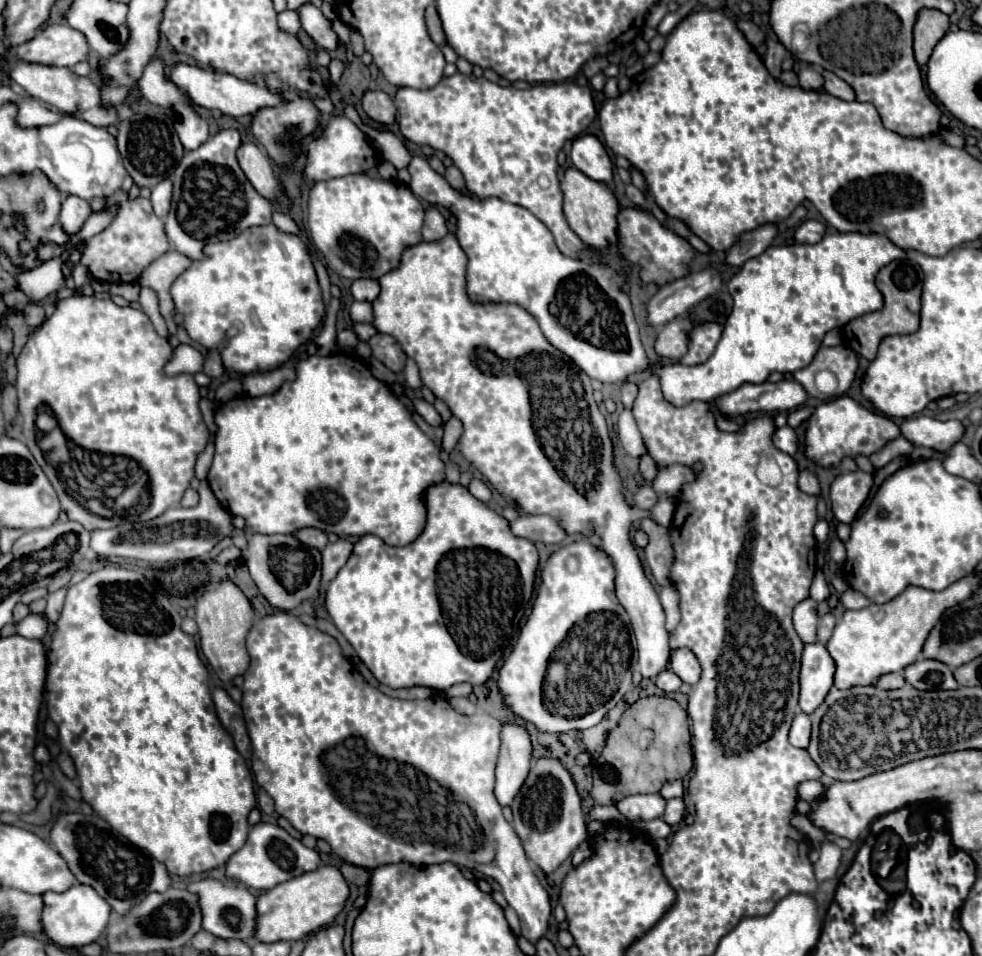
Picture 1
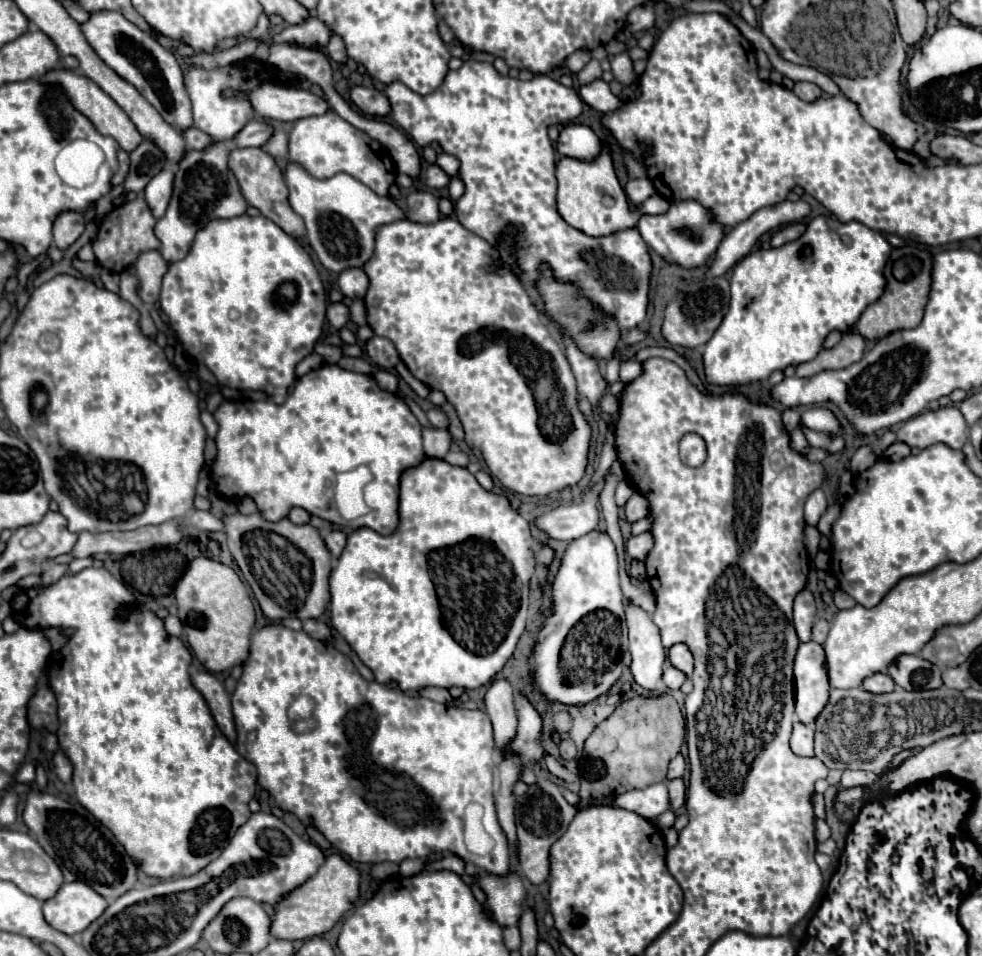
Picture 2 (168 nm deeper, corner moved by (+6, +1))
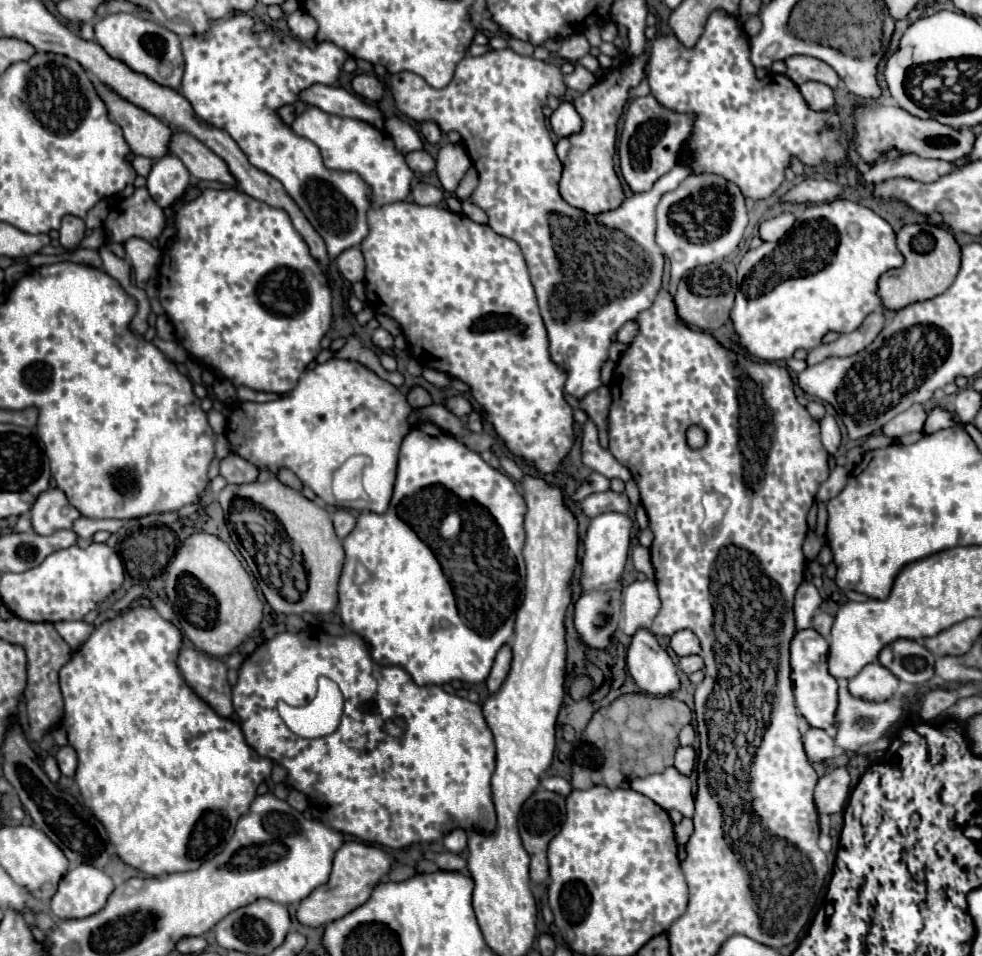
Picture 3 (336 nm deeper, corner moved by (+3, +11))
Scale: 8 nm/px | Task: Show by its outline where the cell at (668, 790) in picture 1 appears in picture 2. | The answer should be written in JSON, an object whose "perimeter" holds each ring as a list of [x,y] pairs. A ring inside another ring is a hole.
{"perimeter":[[[677,754],[671,764],[669,764],[669,770],[667,770],[667,780],[673,780],[673,778],[681,778],[685,772],[685,760],[681,754]]]}

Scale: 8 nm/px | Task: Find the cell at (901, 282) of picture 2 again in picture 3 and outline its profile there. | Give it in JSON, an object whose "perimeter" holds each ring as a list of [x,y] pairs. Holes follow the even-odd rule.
{"perimeter":[[[934,222],[908,224],[896,234],[896,244],[906,262],[900,268],[882,274],[878,284],[882,304],[888,310],[900,310],[912,302],[922,302],[948,290],[960,270],[960,244],[948,228]]]}

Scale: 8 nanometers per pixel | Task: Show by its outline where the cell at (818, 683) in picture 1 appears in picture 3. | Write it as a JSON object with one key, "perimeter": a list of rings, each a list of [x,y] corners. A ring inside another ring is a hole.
{"perimeter":[[[812,628],[798,630],[790,640],[790,666],[792,666],[792,690],[796,706],[812,728],[828,730],[834,724],[838,708],[838,684],[836,678],[828,672],[828,642]]]}

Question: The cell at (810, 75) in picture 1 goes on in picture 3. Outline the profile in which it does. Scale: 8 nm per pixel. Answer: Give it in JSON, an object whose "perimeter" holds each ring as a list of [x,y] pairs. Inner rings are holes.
{"perimeter":[[[804,82],[800,86],[800,92],[802,92],[806,104],[816,112],[824,112],[826,108],[830,110],[836,106],[834,90],[822,82]]]}

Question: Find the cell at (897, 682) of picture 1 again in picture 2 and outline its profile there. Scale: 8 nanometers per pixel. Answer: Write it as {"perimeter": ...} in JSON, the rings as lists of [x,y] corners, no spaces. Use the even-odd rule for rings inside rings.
{"perimeter":[[[873,674],[863,680],[863,688],[873,694],[883,694],[883,692],[891,692],[895,688],[895,682],[893,678],[889,678],[889,674]]]}

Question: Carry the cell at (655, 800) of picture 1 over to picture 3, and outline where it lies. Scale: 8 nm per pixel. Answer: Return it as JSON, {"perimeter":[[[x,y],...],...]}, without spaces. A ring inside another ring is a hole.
{"perimeter":[[[674,766],[666,768],[662,774],[650,774],[646,778],[632,780],[632,790],[648,796],[664,810],[678,810],[682,816],[694,816],[694,796],[692,796],[692,780]]]}

